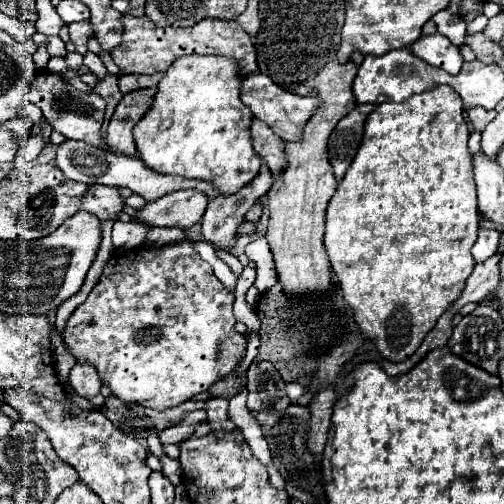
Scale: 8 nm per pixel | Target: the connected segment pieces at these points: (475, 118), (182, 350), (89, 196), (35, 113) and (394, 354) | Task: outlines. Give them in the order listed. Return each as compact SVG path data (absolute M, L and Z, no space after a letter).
M472 107L472 109L466 109L468 115L470 115L470 121L474 125L474 129L482 131L486 127L486 123L490 123L494 117L496 117L496 111L488 111L488 109L482 109L482 107Z
M180 241L176 245L172 243L172 245L166 245L166 247L142 245L142 247L136 247L136 251L116 251L110 257L110 261L106 263L104 273L102 273L100 281L96 283L96 287L92 289L92 293L88 295L88 299L68 319L68 325L66 325L66 331L64 331L64 341L70 345L70 351L78 361L88 361L98 369L100 379L122 401L146 405L146 407L156 409L156 411L164 411L164 409L176 407L176 405L180 405L180 403L184 403L188 399L208 391L210 385L214 385L216 381L228 377L238 367L238 363L240 363L240 359L244 357L244 351L246 351L246 337L240 335L234 329L234 325L236 325L236 317L234 317L234 311L232 311L234 299L236 299L236 291L224 287L224 283L214 275L212 267L204 259L200 259L200 255L194 251L190 241Z
M92 185L90 191L82 197L82 209L92 211L98 219L118 219L126 205L126 199L120 195L118 189L108 185Z
M26 100L23 103L20 115L22 115L22 117L29 117L34 121L30 136L39 135L41 132L41 118L43 117L40 108Z
M436 87L432 91L424 91L420 95L412 95L402 103L386 103L378 105L366 121L362 145L356 153L356 159L352 161L350 169L346 171L344 179L340 181L334 197L328 203L328 213L326 213L326 233L324 233L324 245L330 257L332 271L340 283L342 297L354 311L354 319L358 323L358 329L362 335L366 335L378 351L392 363L406 361L422 343L426 333L436 325L438 317L448 311L448 307L460 297L460 289L464 289L464 279L472 273L472 267L476 261L472 259L472 245L476 243L478 235L478 205L476 205L476 183L472 175L472 155L468 151L468 125L464 119L464 107L460 95L452 87Z

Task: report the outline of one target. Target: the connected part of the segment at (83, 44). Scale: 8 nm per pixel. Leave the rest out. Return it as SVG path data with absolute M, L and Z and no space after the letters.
M80 21L80 23L72 23L70 27L70 41L76 45L76 51L86 53L88 51L88 39L92 39L92 25L88 21Z

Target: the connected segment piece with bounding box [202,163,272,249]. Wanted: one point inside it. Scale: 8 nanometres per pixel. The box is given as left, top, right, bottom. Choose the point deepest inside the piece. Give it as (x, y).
(225, 212)

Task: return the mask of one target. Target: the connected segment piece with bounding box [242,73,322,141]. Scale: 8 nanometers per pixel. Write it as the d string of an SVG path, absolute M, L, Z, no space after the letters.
M248 75L244 79L244 95L242 95L244 105L248 105L252 109L252 113L264 121L266 125L270 125L274 129L276 135L280 135L284 141L300 141L304 125L308 123L308 119L314 115L314 111L318 111L318 107L322 107L320 97L316 97L314 93L310 95L294 95L286 89L282 89L280 85L276 85L270 77L266 75Z

